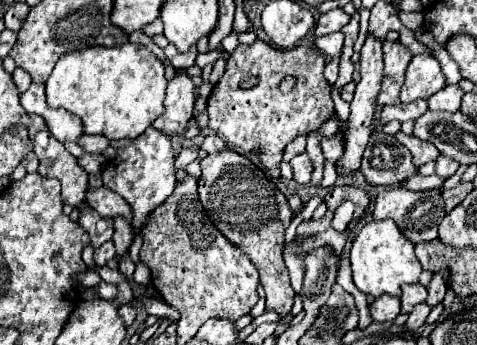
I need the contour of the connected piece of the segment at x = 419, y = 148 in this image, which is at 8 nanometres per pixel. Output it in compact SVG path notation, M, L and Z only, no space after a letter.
M396 132L394 136L410 150L414 166L422 166L422 164L426 164L430 160L436 160L440 156L438 148L434 144L428 144L426 140L416 140L416 136L406 136L402 132Z

